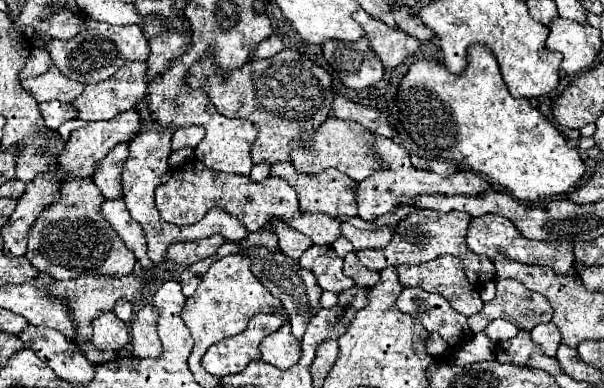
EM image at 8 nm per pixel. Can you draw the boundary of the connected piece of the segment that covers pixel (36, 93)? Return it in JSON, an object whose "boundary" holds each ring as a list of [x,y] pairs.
{"boundary":[[[54,65],[48,73],[32,77],[32,79],[24,79],[22,87],[38,101],[38,103],[46,103],[46,101],[62,101],[62,103],[72,103],[76,97],[82,95],[82,85],[68,79],[66,75],[62,75],[58,71],[58,67]]]}

